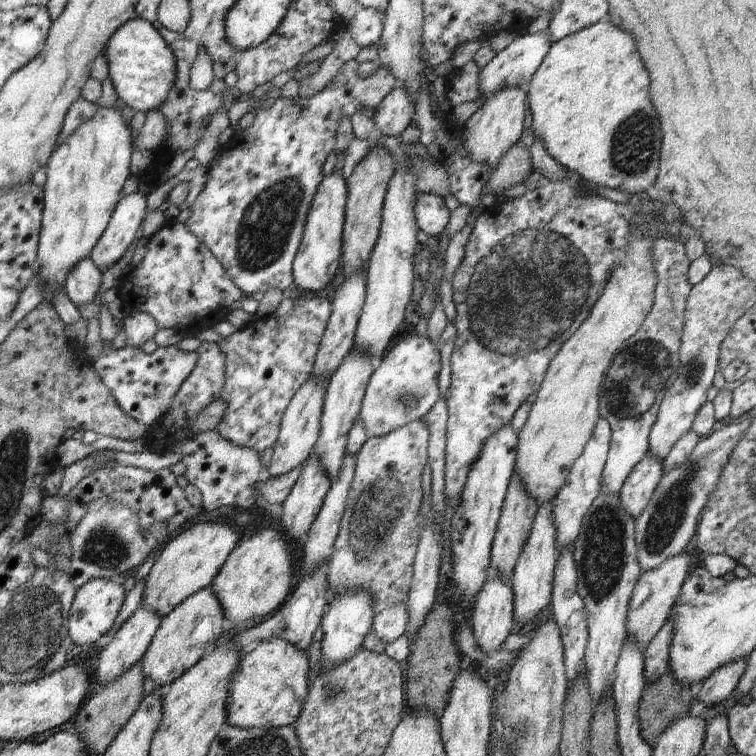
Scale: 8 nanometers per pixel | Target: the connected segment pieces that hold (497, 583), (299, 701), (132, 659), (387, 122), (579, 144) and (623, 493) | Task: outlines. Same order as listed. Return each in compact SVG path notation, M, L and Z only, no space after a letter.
M498 577L484 583L476 597L469 625L477 648L484 654L502 650L502 644L514 626L510 583Z
M282 639L263 640L242 652L228 687L226 723L241 729L294 726L308 694L307 652Z
M144 606L136 610L98 654L95 671L98 684L111 683L140 661L160 623L161 618L154 611Z
M402 85L387 94L375 108L375 127L384 137L398 137L413 122L415 104Z
M604 20L598 21L592 26L583 28L574 34L568 35L566 38L560 39L558 42L551 43L550 50L546 53L544 60L533 74L530 82L526 86L527 106L532 112L532 128L536 139L540 139L545 146L546 152L552 156L554 160L565 169L572 173L578 173L582 180L590 185L606 186L606 188L616 188L627 193L644 194L647 188L650 188L657 179L658 158L660 158L660 142L662 142L662 134L660 134L660 120L656 118L656 110L650 102L650 94L648 94L648 72L638 56L634 38L630 34L626 34L624 30L616 28L613 23L606 23Z
M649 452L646 453L620 489L621 506L635 520L648 506L654 489L664 475L661 462Z

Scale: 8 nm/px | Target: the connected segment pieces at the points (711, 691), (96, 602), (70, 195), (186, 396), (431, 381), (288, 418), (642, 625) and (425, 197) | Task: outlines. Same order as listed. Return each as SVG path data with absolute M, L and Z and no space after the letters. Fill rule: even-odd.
M747 658L728 663L714 671L703 681L702 688L697 694L697 700L700 700L705 706L720 704L727 700L732 701L732 694L743 675L746 663Z
M115 578L89 580L77 589L65 622L71 642L84 646L84 644L94 644L101 636L104 636L112 628L126 595L121 580Z
M98 106L97 114L87 123L79 126L50 155L47 167L47 179L43 186L45 205L38 233L36 290L42 294L56 294L64 288L70 271L89 256L98 239L103 236L117 202L121 199L121 190L130 178L131 141L134 132L115 108Z
M207 341L202 342L196 352L199 356L196 368L186 377L178 392L175 392L167 413L150 426L144 438L142 438L147 443L148 448L157 453L170 452L173 448L172 444L181 443L188 438L191 433L190 428L193 426L199 412L202 412L216 399L221 398L225 383L226 357L224 353L218 343L209 343Z
M416 333L400 341L376 363L366 387L359 418L367 435L381 437L406 424L420 420L440 399L439 349L427 337Z
M308 379L298 392L290 399L281 420L279 437L275 442L274 454L270 466L266 467L266 475L279 477L295 468L298 468L314 455L314 447L320 430L323 400L328 383L317 379Z
M684 552L665 560L658 568L642 573L636 581L629 602L626 628L627 638L636 643L642 652L647 649L648 643L652 642L670 618L672 607L677 601L684 579L688 576L688 568L690 568L690 556L689 552Z
M420 193L415 198L414 212L418 229L435 237L444 232L451 213L445 200L434 193Z

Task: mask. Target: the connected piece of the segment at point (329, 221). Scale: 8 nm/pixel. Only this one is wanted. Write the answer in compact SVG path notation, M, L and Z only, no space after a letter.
M340 172L324 176L307 214L304 232L293 262L293 279L302 290L323 290L330 285L337 268L341 267L341 246L347 184Z

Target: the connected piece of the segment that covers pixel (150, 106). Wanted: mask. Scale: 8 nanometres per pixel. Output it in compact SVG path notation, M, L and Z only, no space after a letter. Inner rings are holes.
M138 16L126 21L107 40L104 54L109 66L109 76L116 94L135 112L148 113L166 100L175 79L175 58L157 28Z

